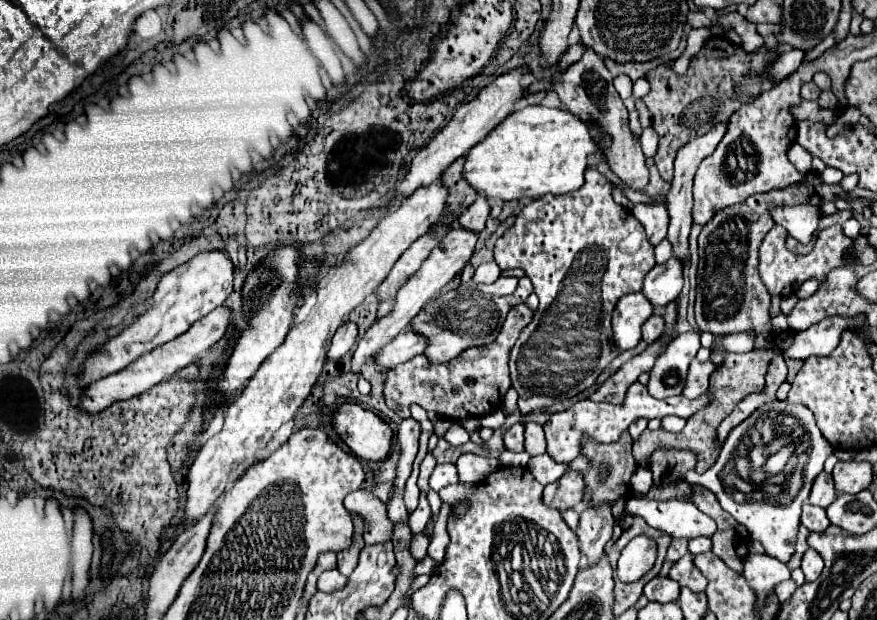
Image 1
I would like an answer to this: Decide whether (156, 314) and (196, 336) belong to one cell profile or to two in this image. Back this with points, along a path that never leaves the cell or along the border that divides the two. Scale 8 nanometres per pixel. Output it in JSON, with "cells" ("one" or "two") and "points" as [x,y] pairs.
{"cells":"two","points":[[158,347],[176,339],[179,335],[185,334],[185,331],[188,331],[189,327],[193,326],[193,323],[211,313]]}

